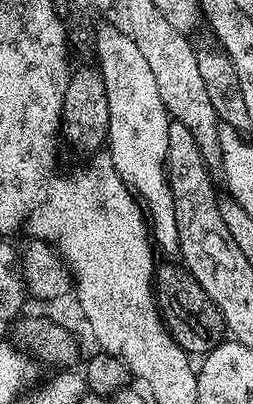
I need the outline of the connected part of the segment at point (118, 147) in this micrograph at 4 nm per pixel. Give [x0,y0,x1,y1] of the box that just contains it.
[96,24,179,253]

